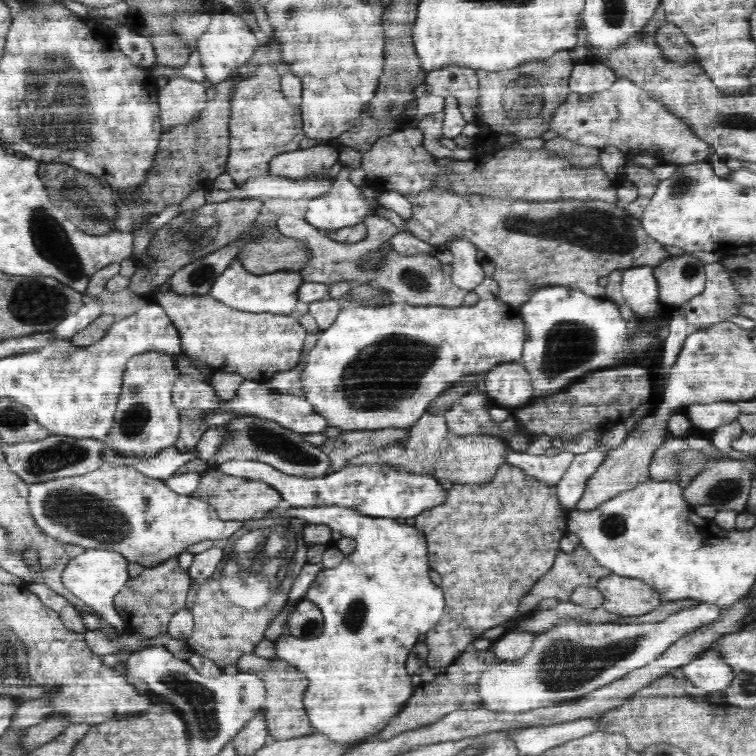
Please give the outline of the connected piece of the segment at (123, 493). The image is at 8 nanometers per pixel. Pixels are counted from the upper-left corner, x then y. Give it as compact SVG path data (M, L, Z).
M105 462L100 468L81 476L29 485L28 506L36 525L48 536L66 544L77 544L85 549L118 552L124 557L125 563L134 562L145 568L152 568L172 556L177 557L196 542L203 540L220 542L244 526L244 521L220 520L211 504L192 495L178 494L170 490L169 485L162 480L146 477L142 472L129 466L117 466Z

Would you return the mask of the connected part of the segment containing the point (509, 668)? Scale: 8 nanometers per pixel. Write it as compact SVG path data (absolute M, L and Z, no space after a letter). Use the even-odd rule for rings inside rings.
M700 602L690 610L682 609L657 623L595 623L572 617L560 620L544 629L544 634L536 638L532 650L520 661L500 660L499 665L481 674L478 695L482 707L494 712L525 712L580 699L656 660L679 638L714 622L720 612L719 606Z

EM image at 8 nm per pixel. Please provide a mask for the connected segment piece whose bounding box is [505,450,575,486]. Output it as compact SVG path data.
M564 450L551 457L544 454L532 455L525 451L510 451L505 456L505 462L521 468L527 476L536 478L539 482L555 486L566 474L574 457L573 452Z

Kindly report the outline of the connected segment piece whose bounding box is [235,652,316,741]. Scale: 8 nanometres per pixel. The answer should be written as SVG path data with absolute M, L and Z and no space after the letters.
M246 653L237 660L235 664L238 671L252 671L259 678L263 679L266 686L267 696L265 697L266 726L268 734L274 736L277 740L290 740L290 738L301 737L304 735L314 734L316 729L313 728L309 716L306 715L304 698L309 681L303 672L290 666L285 660L277 658L258 657L252 653Z

